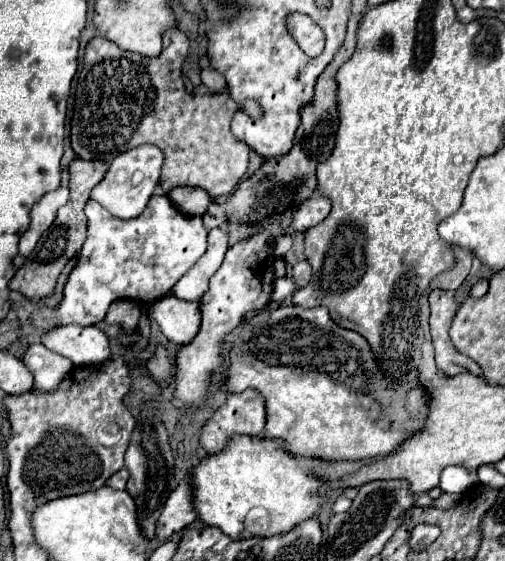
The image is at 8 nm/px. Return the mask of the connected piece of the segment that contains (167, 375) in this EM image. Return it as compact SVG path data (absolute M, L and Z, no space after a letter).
M159 346L155 358L151 358L147 364L147 372L159 382L159 386L167 386L173 378L171 370L173 370L173 360L171 360L169 352L163 346Z

